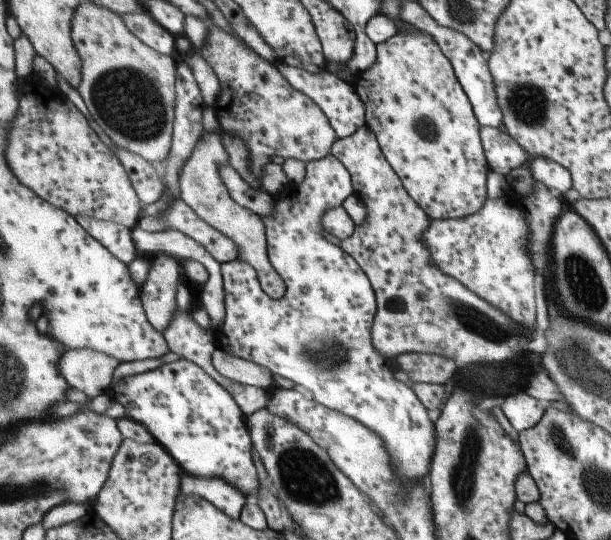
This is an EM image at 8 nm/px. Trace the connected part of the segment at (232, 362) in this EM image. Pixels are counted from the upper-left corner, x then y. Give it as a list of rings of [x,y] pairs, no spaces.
[[[217,348],[212,352],[212,364],[219,373],[240,384],[268,391],[274,387],[273,373],[265,365],[247,361]]]

